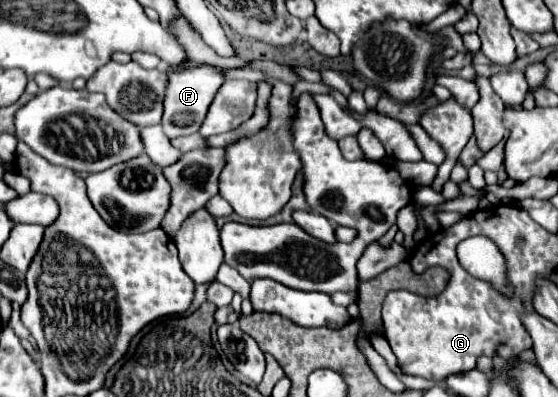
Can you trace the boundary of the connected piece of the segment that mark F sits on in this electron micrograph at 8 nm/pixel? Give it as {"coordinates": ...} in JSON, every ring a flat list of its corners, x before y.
{"coordinates":[[197,67,197,69,189,69,189,71,181,71,181,73,173,73,169,75,169,83,167,83,167,95,165,95,165,113,163,113,163,131,169,139,181,137,181,135,191,135,195,131,199,131,207,109,217,93,217,89,221,87,223,77,221,73,217,75,213,67]]}

